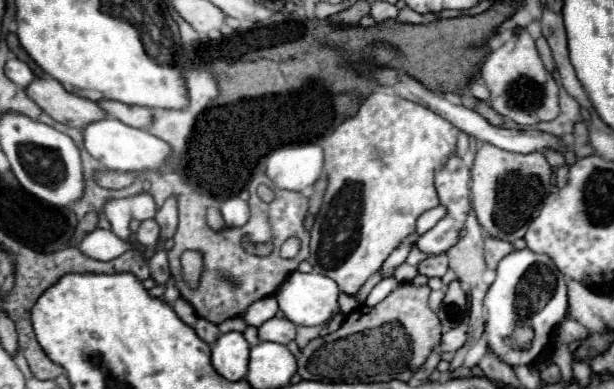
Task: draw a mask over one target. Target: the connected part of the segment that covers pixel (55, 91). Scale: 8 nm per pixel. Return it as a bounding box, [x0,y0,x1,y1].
[25,78,107,128]

